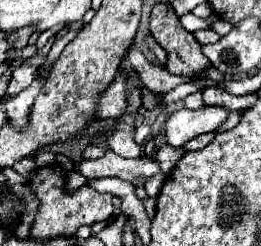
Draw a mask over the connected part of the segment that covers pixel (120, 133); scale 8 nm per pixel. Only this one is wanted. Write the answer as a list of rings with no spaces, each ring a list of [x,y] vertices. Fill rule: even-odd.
[[[121,125],[111,135],[105,135],[105,143],[117,155],[127,157],[127,159],[137,159],[141,155],[141,145],[135,143],[133,127],[129,127],[129,125]]]

